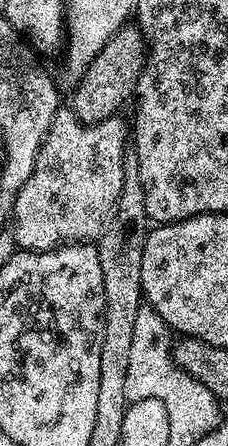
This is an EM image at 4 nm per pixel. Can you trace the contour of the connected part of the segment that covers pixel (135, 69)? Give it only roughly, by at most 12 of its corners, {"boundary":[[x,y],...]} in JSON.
{"boundary":[[121,26],[73,87],[85,126],[131,101],[148,47]]}

